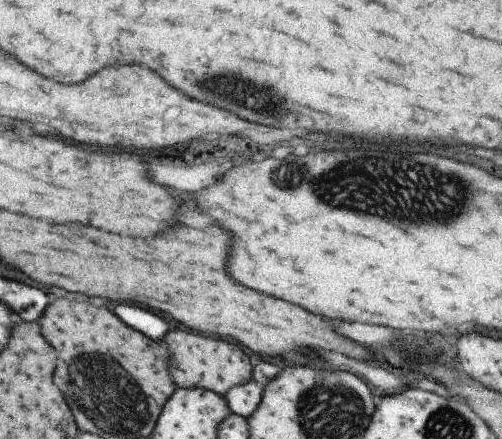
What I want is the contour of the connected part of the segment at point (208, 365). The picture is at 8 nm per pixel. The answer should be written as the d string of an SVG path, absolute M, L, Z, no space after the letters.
M174 329L174 331L168 331L166 345L172 355L170 365L178 365L176 369L170 367L170 375L172 375L172 381L176 381L180 388L200 387L200 389L212 390L212 393L216 395L224 396L230 387L248 383L251 379L252 365L246 353L234 343L226 343L216 337L206 337L206 335Z

